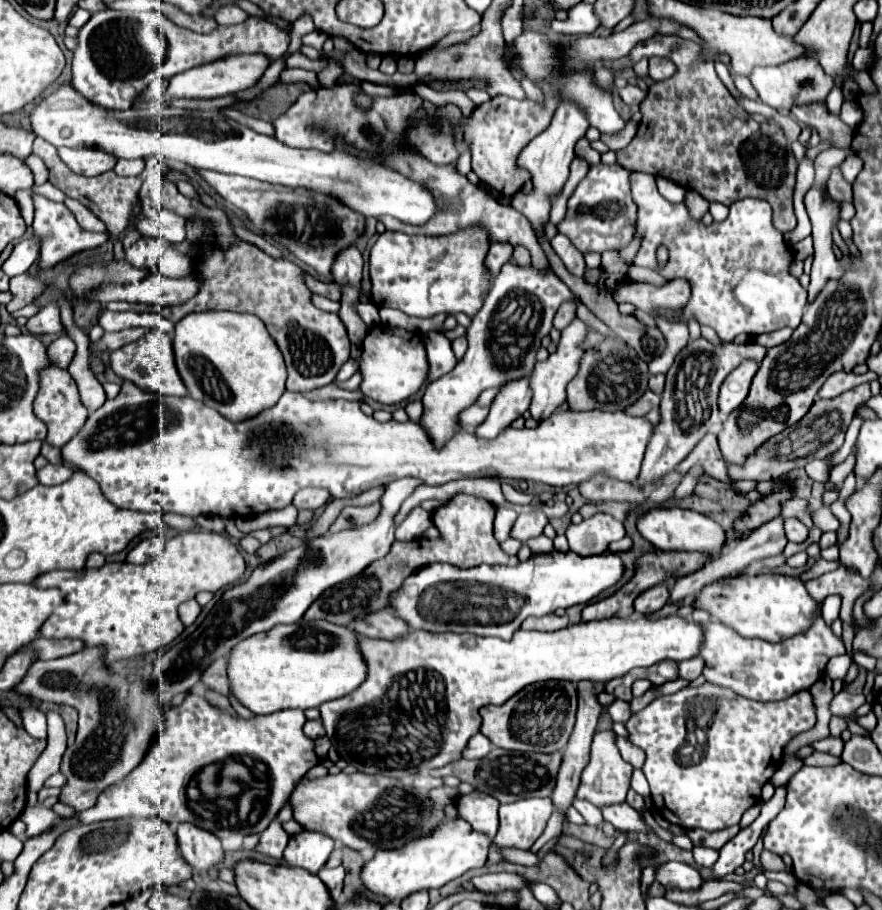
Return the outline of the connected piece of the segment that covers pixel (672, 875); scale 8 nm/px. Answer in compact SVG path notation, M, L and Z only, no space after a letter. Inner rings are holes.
M667 862L657 870L655 880L665 888L679 888L679 890L697 890L703 884L701 874L681 862Z

